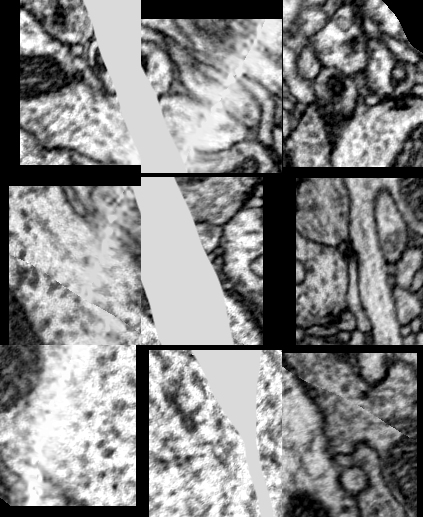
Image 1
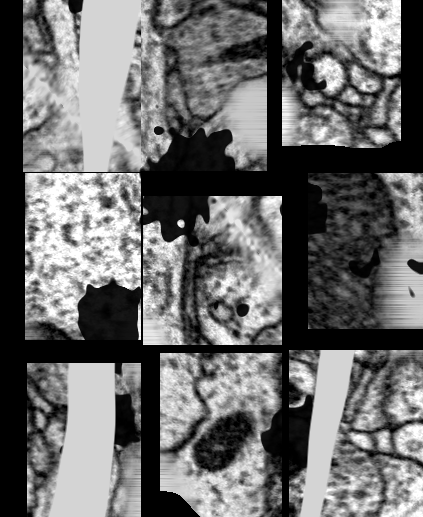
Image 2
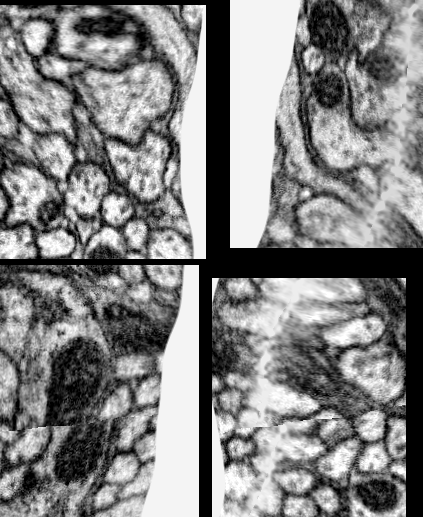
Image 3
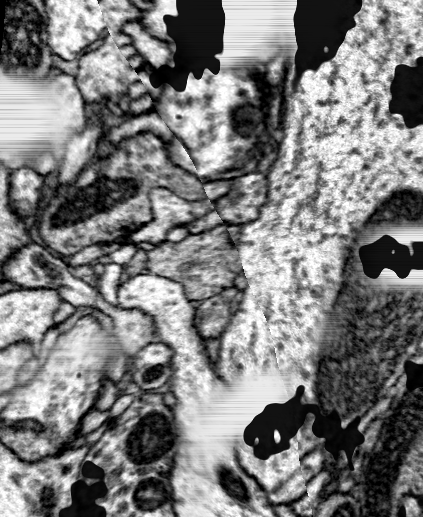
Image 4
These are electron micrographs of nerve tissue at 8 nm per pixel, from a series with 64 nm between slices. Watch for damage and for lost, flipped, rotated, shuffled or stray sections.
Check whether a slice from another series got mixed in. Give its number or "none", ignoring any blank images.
3

